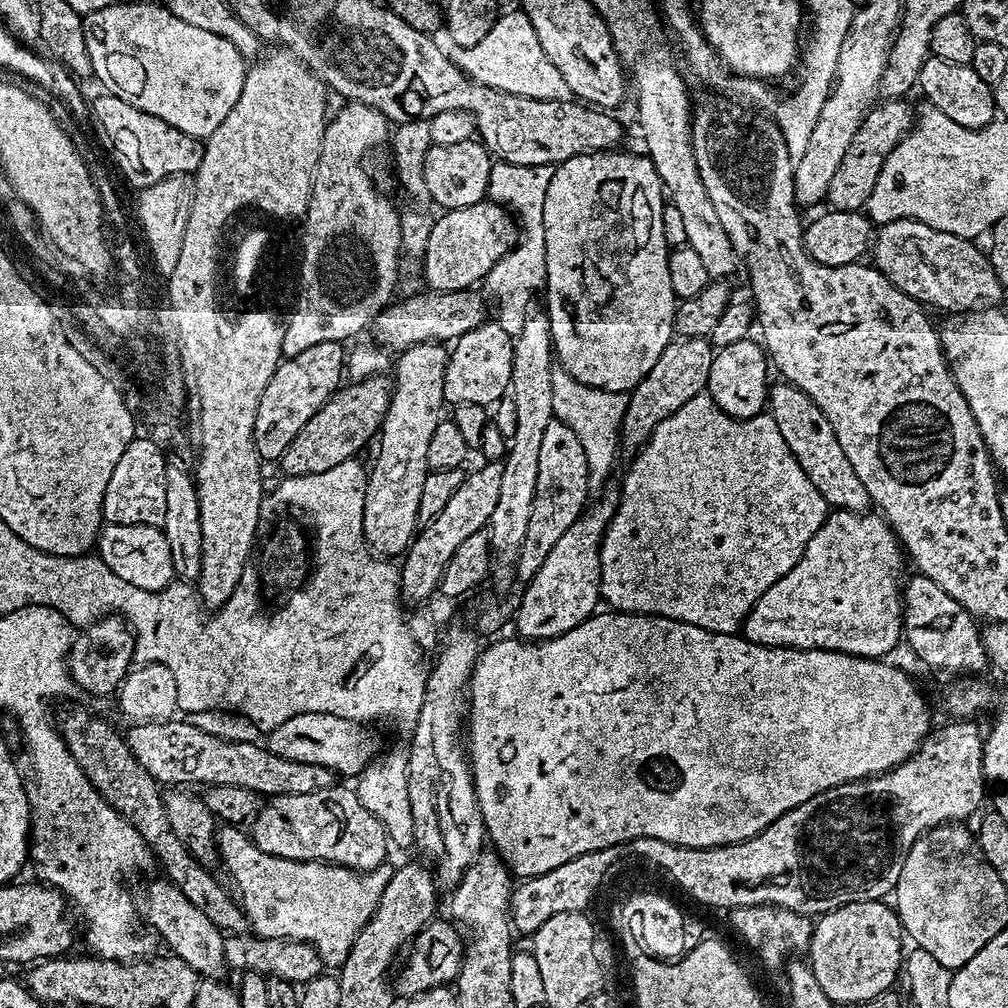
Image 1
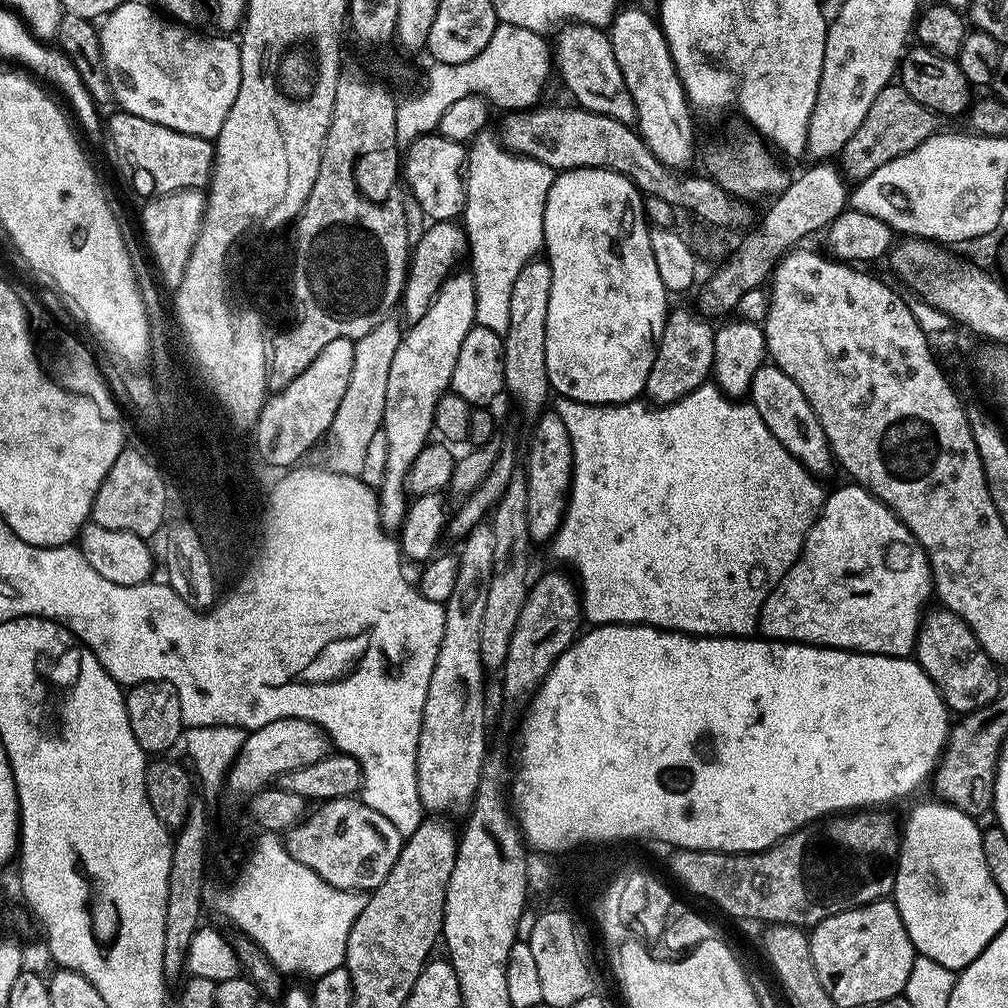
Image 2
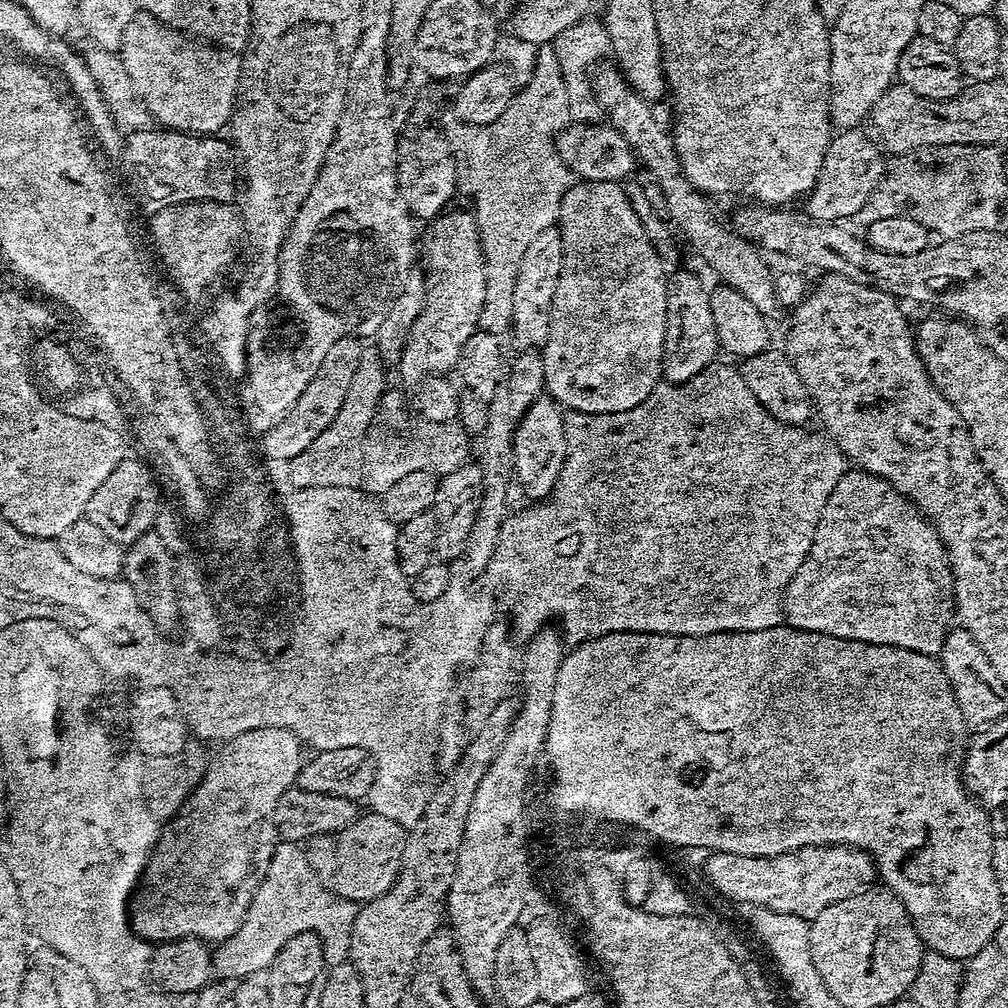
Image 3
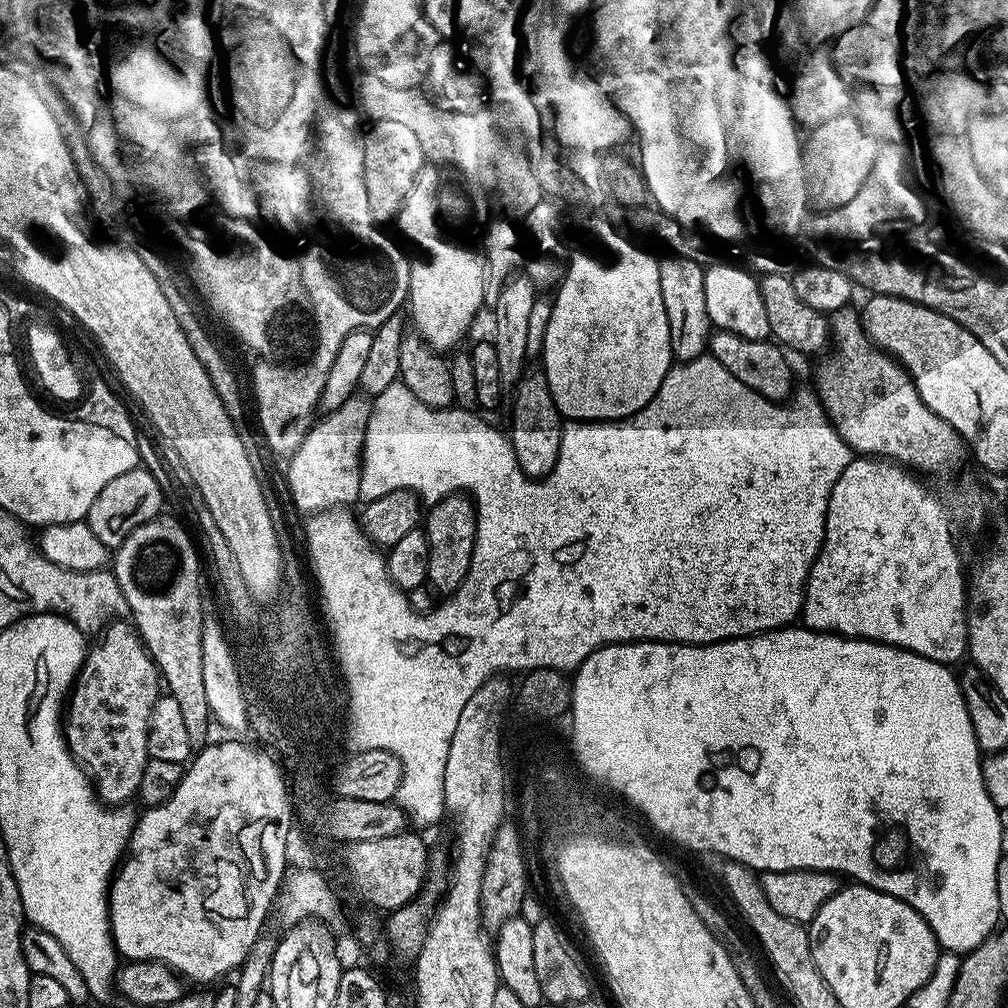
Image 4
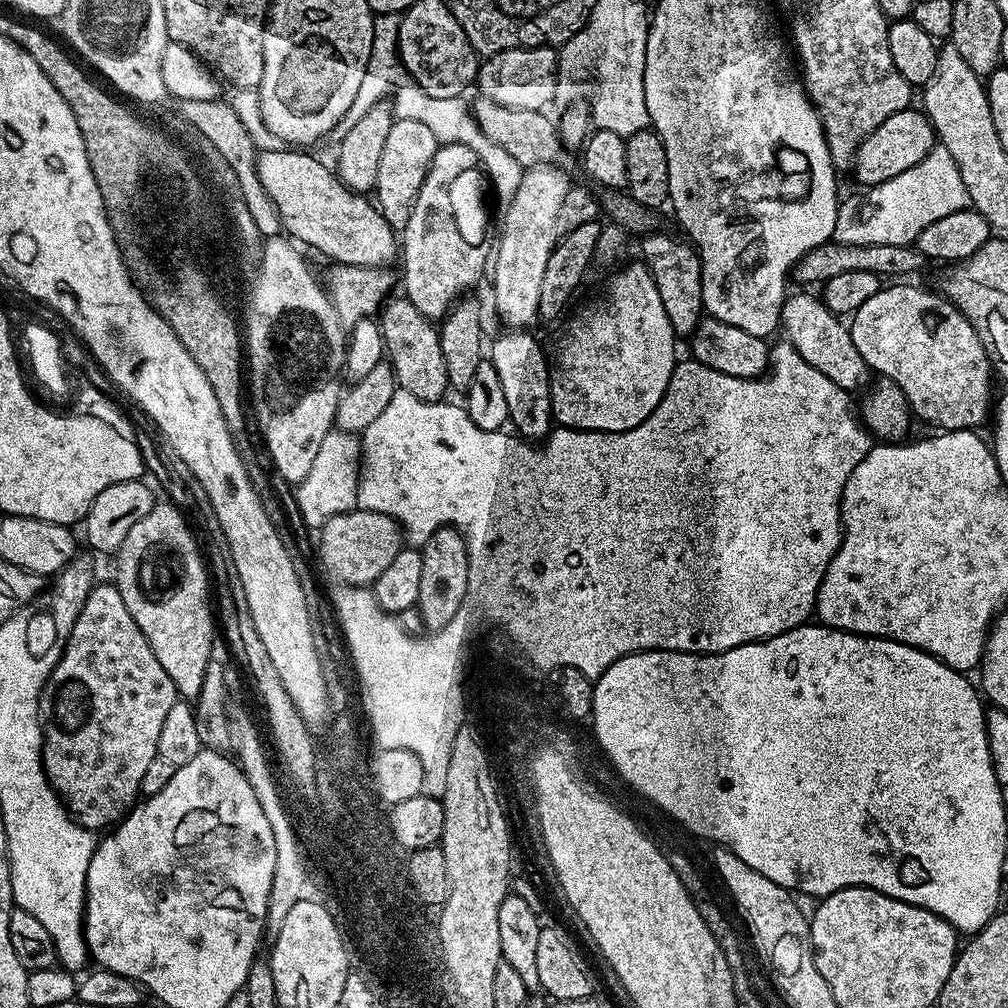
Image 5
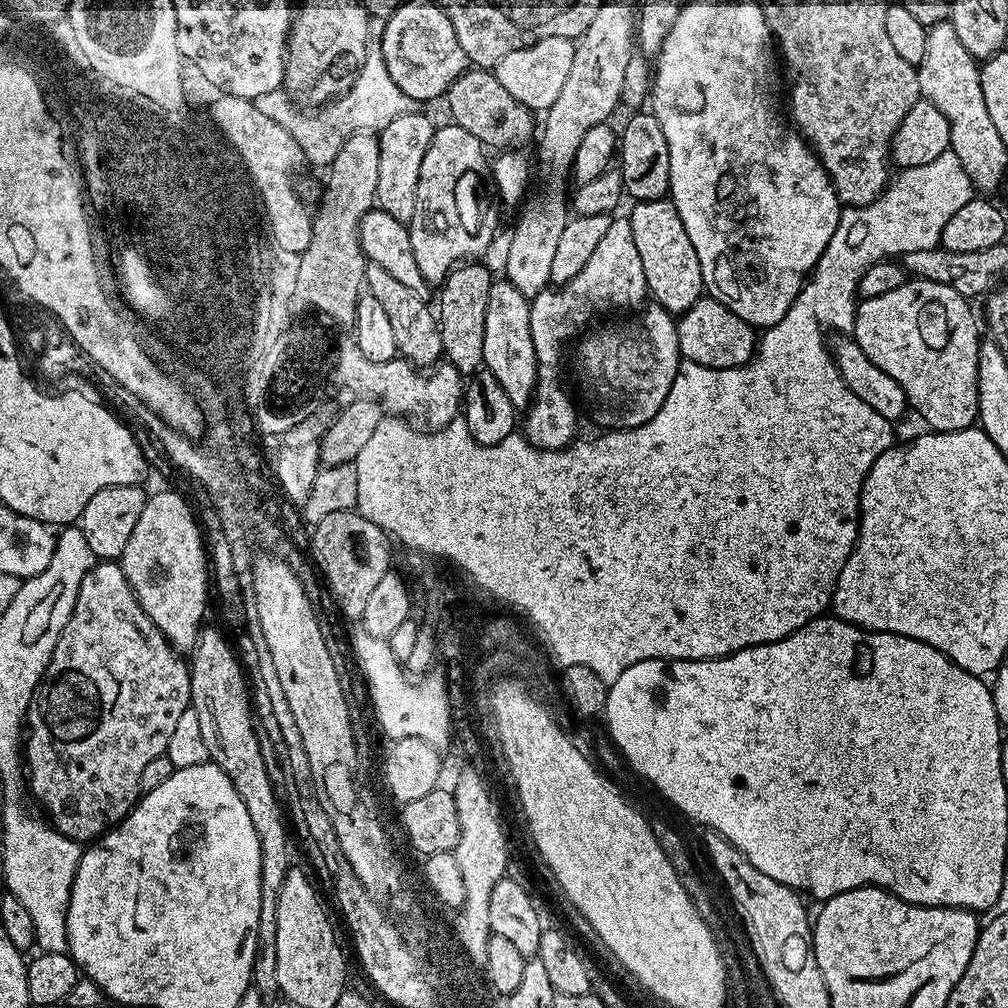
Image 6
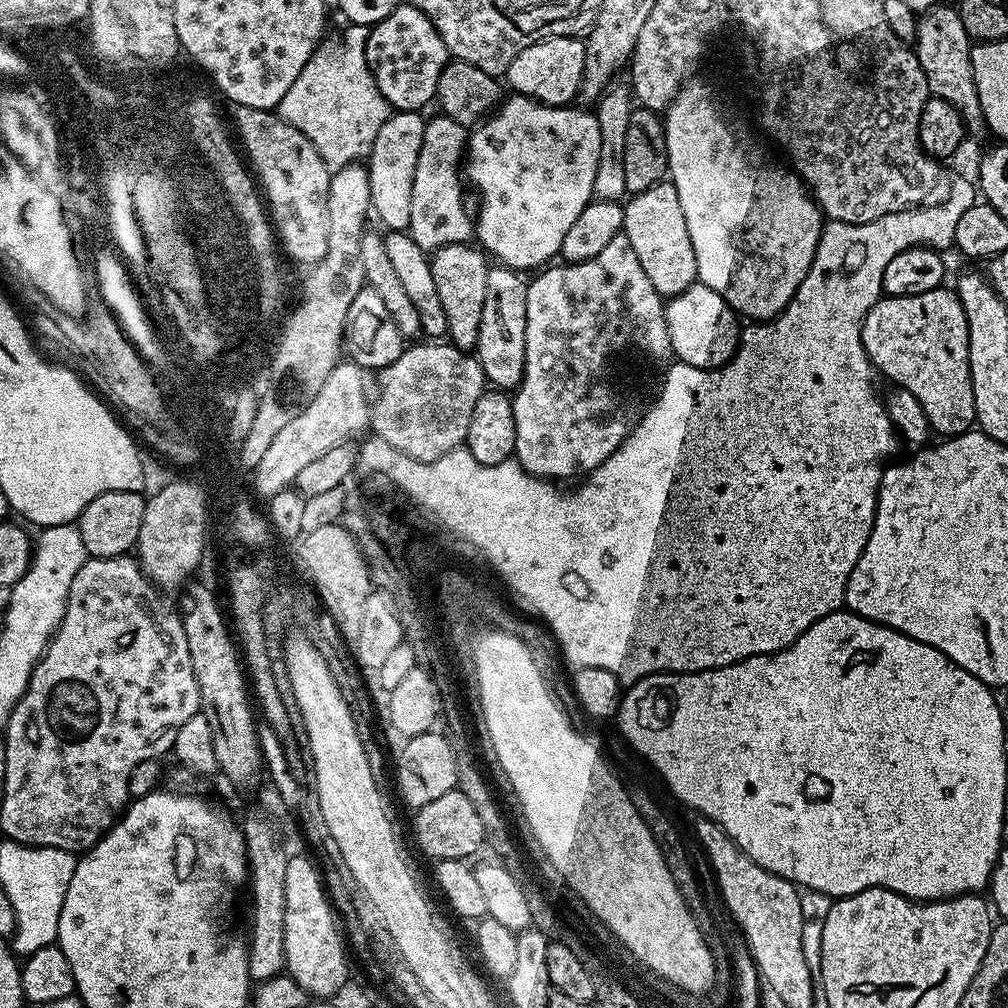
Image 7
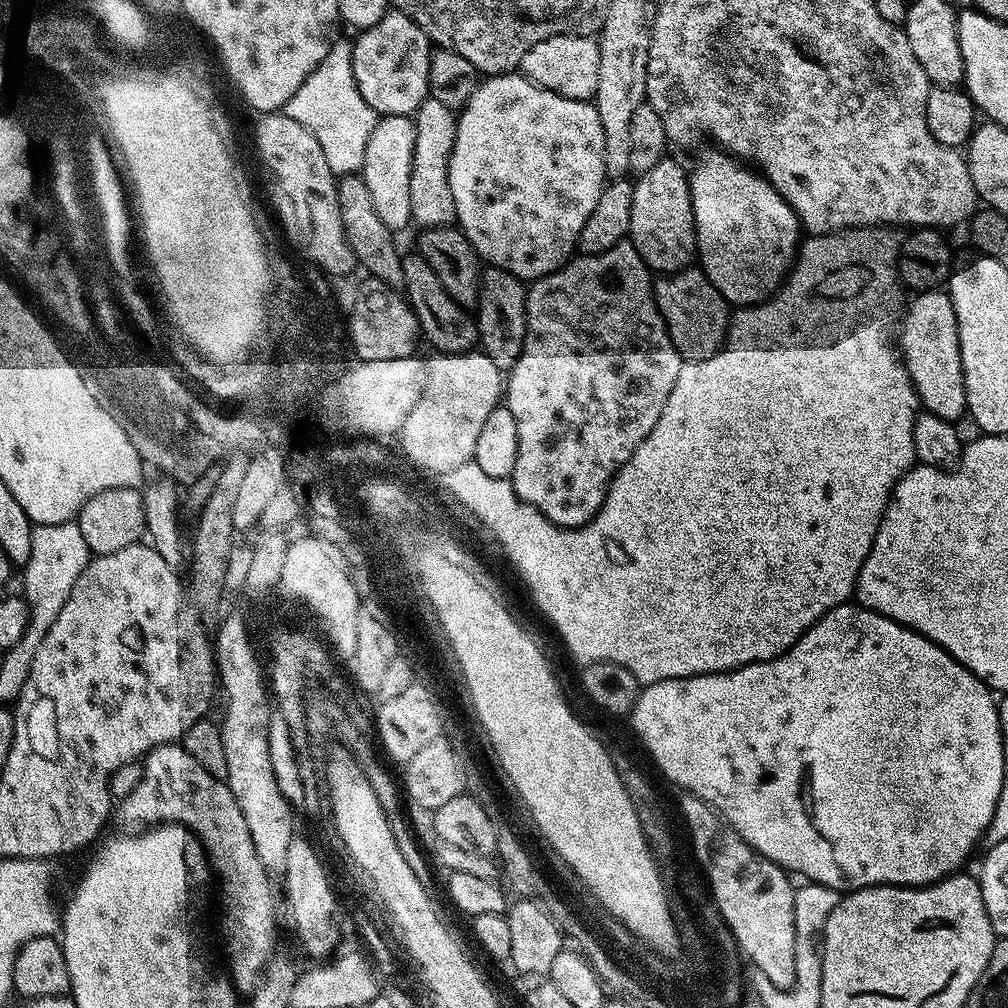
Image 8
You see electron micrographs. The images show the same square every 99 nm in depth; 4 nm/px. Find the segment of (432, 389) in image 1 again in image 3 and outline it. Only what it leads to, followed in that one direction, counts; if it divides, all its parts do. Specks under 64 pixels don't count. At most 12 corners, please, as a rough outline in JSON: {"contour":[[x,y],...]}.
{"contour":[[471,211],[427,225],[428,297],[398,365],[448,374],[480,327],[486,266]]}

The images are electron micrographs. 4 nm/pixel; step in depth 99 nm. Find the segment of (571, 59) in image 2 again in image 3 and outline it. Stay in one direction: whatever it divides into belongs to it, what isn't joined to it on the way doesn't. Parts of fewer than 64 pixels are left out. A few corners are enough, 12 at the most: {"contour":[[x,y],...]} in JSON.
{"contour":[[609,66],[591,85],[607,123],[665,194],[671,227],[764,317],[761,249],[684,177],[676,137]]}

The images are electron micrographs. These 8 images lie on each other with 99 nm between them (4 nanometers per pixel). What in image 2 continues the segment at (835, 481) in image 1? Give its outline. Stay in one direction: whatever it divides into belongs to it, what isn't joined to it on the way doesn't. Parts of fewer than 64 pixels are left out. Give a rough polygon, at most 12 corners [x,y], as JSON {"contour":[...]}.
{"contour":[[771,362],[750,402],[770,434],[809,472],[834,468],[806,394]]}

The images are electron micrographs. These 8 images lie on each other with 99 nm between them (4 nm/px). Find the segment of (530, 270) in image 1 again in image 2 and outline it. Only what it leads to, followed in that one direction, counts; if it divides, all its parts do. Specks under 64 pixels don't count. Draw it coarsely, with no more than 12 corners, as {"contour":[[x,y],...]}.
{"contour":[[490,130],[466,154],[475,318],[503,336],[554,169]]}

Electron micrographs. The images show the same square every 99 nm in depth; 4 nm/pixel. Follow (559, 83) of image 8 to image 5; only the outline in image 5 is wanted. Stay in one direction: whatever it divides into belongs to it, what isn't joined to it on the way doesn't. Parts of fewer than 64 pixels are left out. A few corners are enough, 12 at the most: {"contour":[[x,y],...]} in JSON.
{"contour":[[555,47],[511,48],[479,65],[479,95],[544,110],[557,95]]}

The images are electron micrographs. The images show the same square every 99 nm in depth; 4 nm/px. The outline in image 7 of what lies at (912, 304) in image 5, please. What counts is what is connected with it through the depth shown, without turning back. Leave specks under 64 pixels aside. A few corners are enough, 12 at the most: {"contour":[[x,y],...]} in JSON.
{"contour":[[951,287],[877,300],[873,369],[933,433],[976,424],[966,310]]}

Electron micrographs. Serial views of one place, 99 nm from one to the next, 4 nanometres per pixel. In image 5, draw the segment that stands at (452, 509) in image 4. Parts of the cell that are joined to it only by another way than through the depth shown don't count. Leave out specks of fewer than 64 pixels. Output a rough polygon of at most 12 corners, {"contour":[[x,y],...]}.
{"contour":[[451,525],[421,545],[417,608],[429,633],[457,614],[471,560]]}

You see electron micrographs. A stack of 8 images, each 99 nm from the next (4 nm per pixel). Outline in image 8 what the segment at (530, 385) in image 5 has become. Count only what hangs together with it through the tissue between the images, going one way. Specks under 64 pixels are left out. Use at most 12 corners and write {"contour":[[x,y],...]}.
{"contour":[[501,268],[480,274],[474,312],[486,358],[522,354],[528,288]]}

